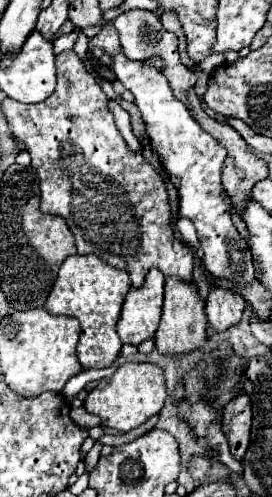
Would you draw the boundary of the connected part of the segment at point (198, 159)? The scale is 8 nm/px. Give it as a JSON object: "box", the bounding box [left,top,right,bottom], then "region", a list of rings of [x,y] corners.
{"box":[110,52,254,284],"region":[[[122,52],[110,56],[116,78],[136,98],[136,106],[146,122],[146,132],[152,142],[152,150],[158,154],[170,176],[180,176],[180,218],[190,218],[196,226],[200,246],[204,250],[204,268],[218,278],[232,280],[234,284],[248,284],[254,280],[252,254],[246,240],[232,224],[230,202],[222,190],[222,166],[228,150],[212,138],[192,118],[190,110],[172,94],[168,80],[160,70],[148,70],[144,62],[132,62]]]}

